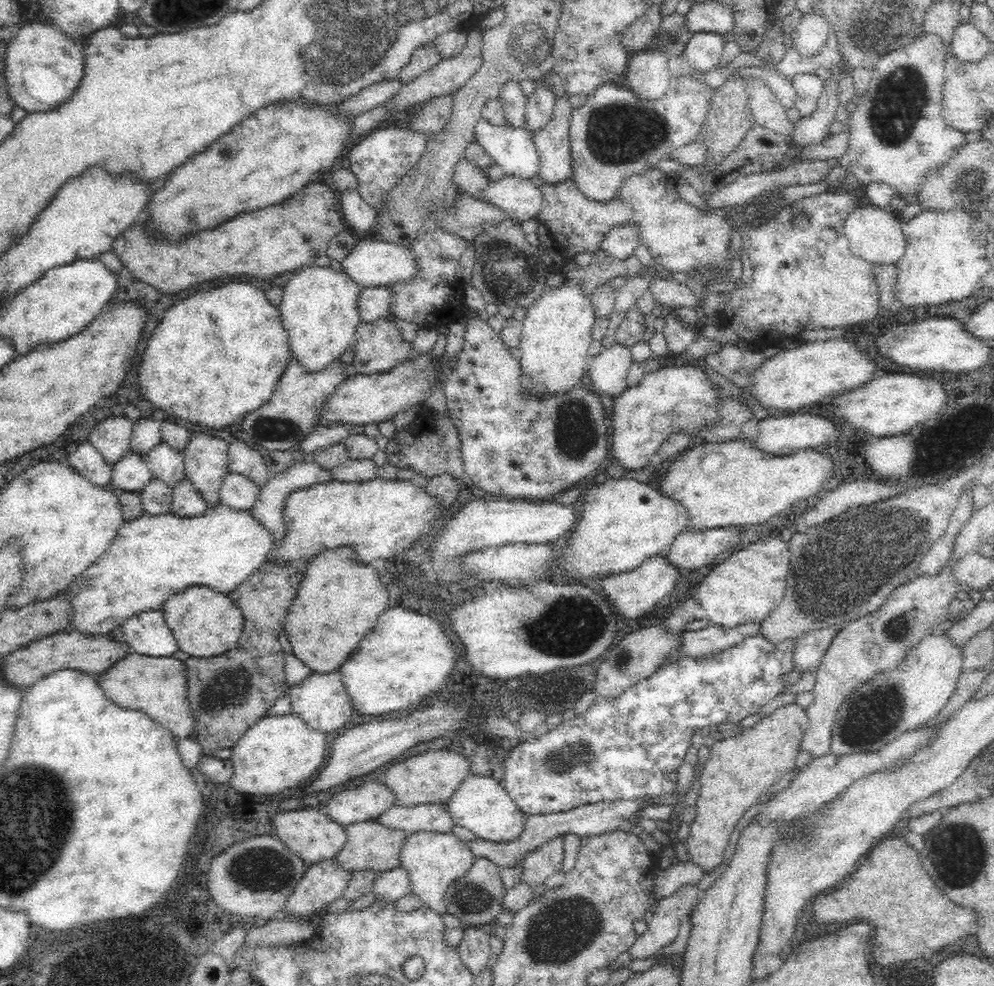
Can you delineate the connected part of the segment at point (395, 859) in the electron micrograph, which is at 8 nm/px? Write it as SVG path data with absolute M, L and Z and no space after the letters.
M380 817L348 824L345 827L347 828L348 843L337 855L345 868L353 871L374 868L384 872L402 865L400 858L402 858L403 848L407 844L411 832L405 828L387 826Z

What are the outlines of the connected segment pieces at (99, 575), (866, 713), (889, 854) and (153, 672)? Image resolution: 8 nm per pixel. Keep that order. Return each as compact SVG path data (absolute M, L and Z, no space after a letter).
M220 506L218 510L206 510L203 515L194 518L178 518L171 513L162 514L162 516L146 516L140 515L129 521L122 521L108 548L104 549L104 552L87 568L84 572L81 572L70 586L63 593L63 600L67 602L68 614L67 614L67 626L64 631L77 632L83 638L94 638L94 636L110 636L111 630L114 630L116 626L121 626L132 616L138 616L138 614L159 612L164 602L174 596L177 592L183 591L185 588L191 586L206 586L211 588L218 594L227 595L231 590L234 590L253 570L256 570L262 566L263 558L268 547L271 545L272 538L270 538L264 530L262 530L256 522L253 521L252 513L244 510L234 510L227 506Z
M946 631L922 635L893 667L875 672L843 696L829 728L829 752L876 752L904 732L914 730L948 702L964 670L964 647L960 641Z
M904 834L896 838L882 838L866 853L866 858L860 862L854 874L850 874L836 890L828 894L820 894L812 899L816 918L820 922L842 922L850 918L866 918L876 928L876 942L874 942L874 956L878 964L892 964L892 962L906 962L918 958L920 950L936 950L946 944L958 942L966 934L970 934L970 926L978 920L978 911L965 906L958 906L944 894L942 888L930 878L920 862L920 854L908 842Z
M128 650L93 679L101 694L114 706L142 711L174 737L189 736L193 718L185 710L185 668L182 661L171 656L157 658Z

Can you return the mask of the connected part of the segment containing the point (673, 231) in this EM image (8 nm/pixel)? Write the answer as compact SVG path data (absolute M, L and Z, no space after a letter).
M648 167L641 171L632 171L621 178L615 195L607 201L596 202L586 198L578 190L573 180L569 178L560 184L538 184L535 186L540 193L542 204L534 216L537 232L542 239L537 246L537 253L543 269L559 272L568 262L573 262L580 252L594 253L602 242L605 234L616 226L633 226L637 239L644 248L648 249L650 256L664 268L673 272L687 273L694 266L708 261L724 261L730 265L730 257L726 245L730 240L729 226L721 217L717 209L702 211L692 203L680 198L676 191L676 177L666 175L655 167Z

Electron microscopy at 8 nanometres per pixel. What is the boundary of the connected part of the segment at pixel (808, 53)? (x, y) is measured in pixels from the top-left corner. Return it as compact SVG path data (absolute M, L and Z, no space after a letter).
M806 13L792 30L793 48L801 56L812 58L822 52L829 36L828 23L818 14Z

